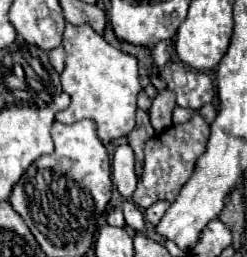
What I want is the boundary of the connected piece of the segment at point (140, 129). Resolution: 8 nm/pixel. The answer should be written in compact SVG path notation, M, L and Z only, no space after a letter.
M139 110L139 112L136 112L136 126L129 132L129 136L127 136L127 144L135 152L135 168L139 172L141 172L141 164L143 164L143 146L153 136L155 136L155 130L149 124L149 114L143 112L143 110Z

